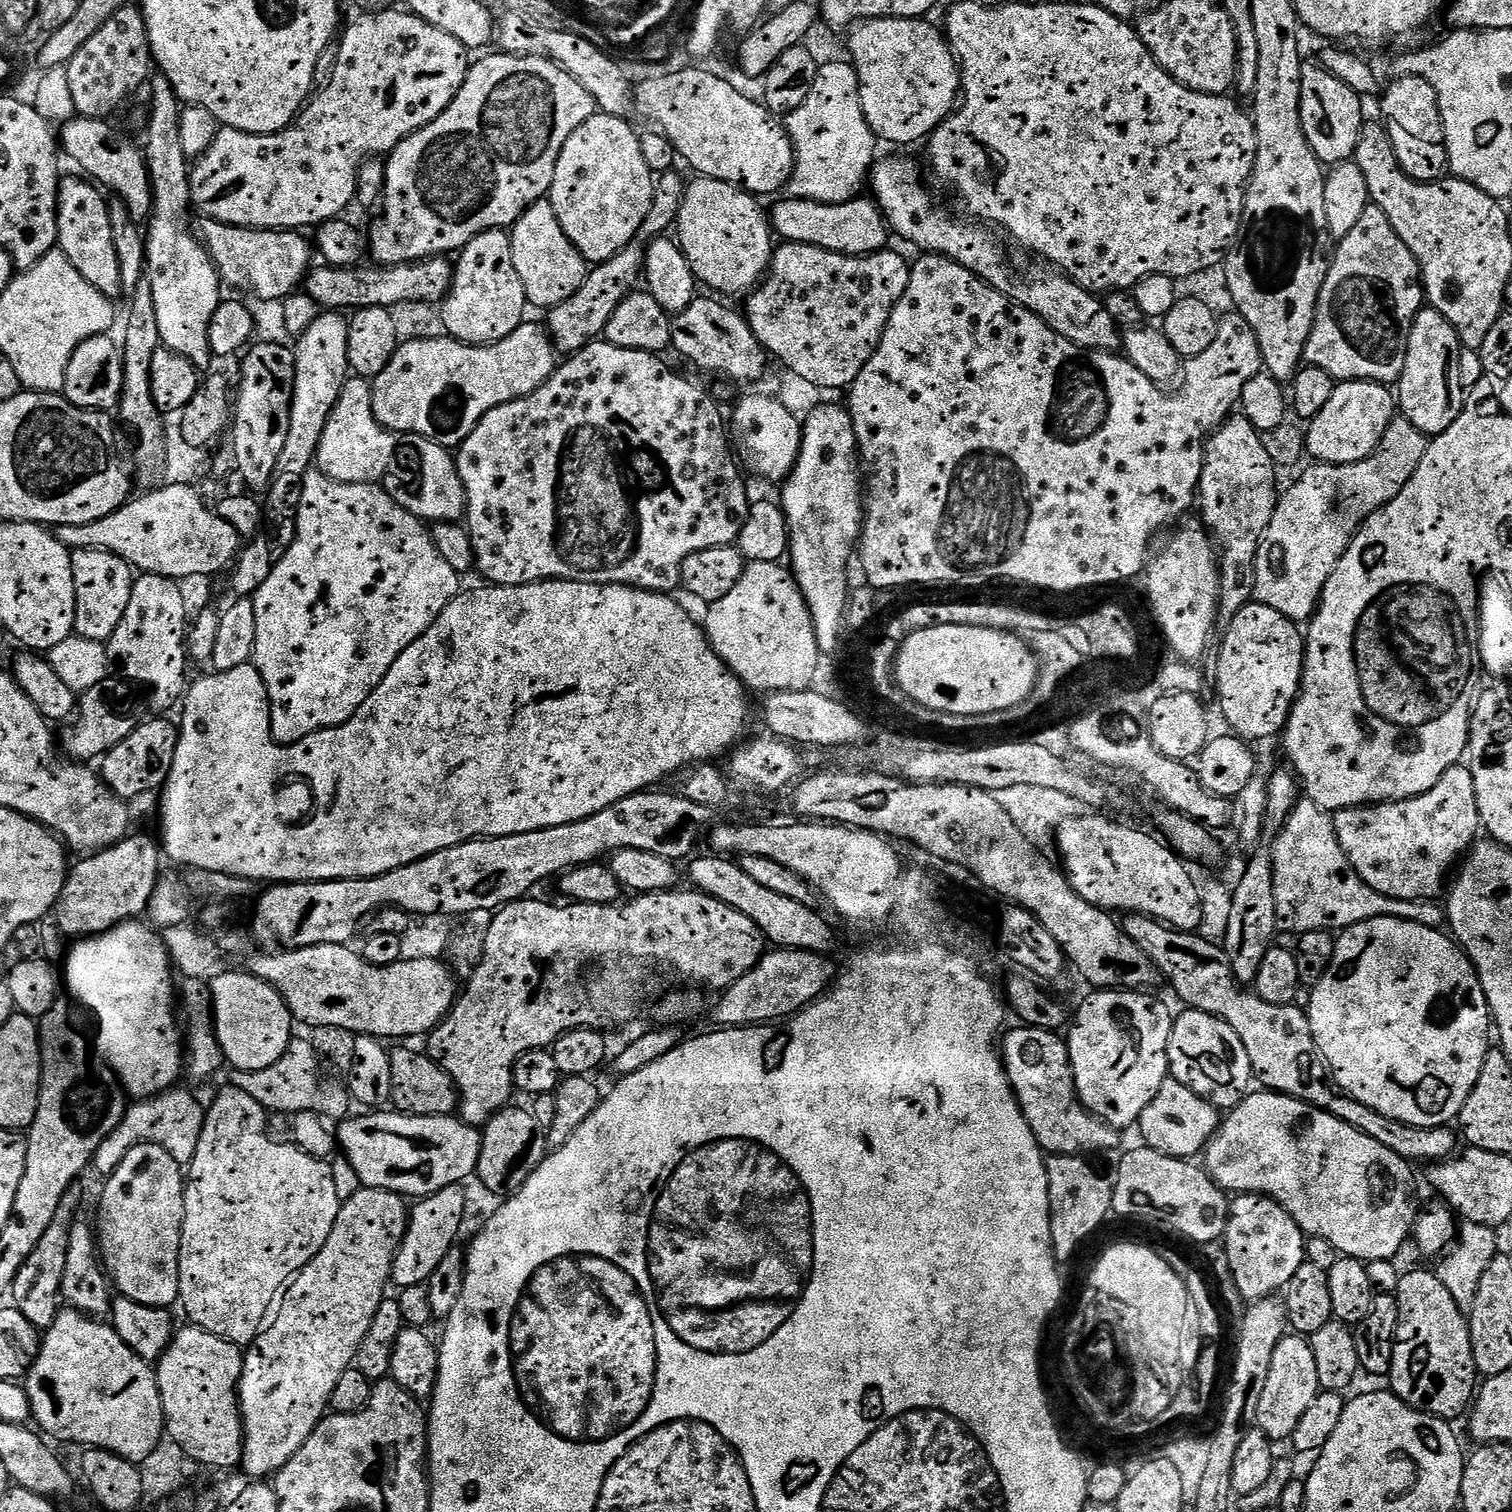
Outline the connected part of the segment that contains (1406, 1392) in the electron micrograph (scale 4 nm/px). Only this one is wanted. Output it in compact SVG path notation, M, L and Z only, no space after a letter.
M1432 1270L1405 1271L1401 1275L1394 1295L1398 1302L1398 1330L1396 1345L1392 1351L1391 1391L1408 1407L1436 1416L1440 1420L1452 1422L1455 1421L1455 1416L1463 1417L1469 1411L1478 1391L1478 1373L1465 1309L1460 1308L1458 1302L1454 1302L1454 1298L1450 1298L1446 1286L1442 1286L1442 1282Z

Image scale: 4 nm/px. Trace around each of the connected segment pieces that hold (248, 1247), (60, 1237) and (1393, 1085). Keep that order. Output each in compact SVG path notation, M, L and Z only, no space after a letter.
M231 1086L225 1087L225 1089L225 1092L224 1089L217 1091L216 1096L212 1099L212 1105L205 1111L204 1125L201 1137L198 1138L197 1150L194 1151L193 1160L186 1165L184 1221L180 1235L180 1299L178 1304L179 1307L184 1307L184 1312L188 1315L187 1319L191 1323L197 1324L202 1330L231 1344L247 1346L255 1342L265 1327L285 1285L316 1257L318 1250L322 1250L322 1246L326 1246L326 1242L330 1238L330 1230L334 1230L334 1222L338 1222L338 1210L342 1202L338 1198L338 1190L334 1187L332 1165L327 1159L312 1157L303 1152L295 1142L283 1144L280 1140L272 1140L271 1134L268 1133L270 1116L266 1109L258 1102L254 1102L254 1098L250 1098L250 1094L246 1094L246 1090Z
M78 1182L71 1184L58 1202L58 1207L54 1212L54 1219L50 1222L49 1229L43 1234L42 1239L29 1258L23 1264L21 1270L15 1275L12 1283L10 1300L20 1313L24 1314L31 1324L40 1332L47 1331L54 1322L54 1318L60 1311L61 1282L65 1276L66 1255L69 1254L69 1234L77 1221L76 1214L81 1211L82 1198L81 1186Z
M1383 916L1343 929L1339 933L1334 958L1326 974L1311 989L1312 997L1309 998L1308 1004L1306 1003L1306 1015L1316 1049L1320 1052L1335 1087L1343 1095L1352 1096L1359 1104L1370 1106L1370 1110L1378 1114L1386 1114L1386 1118L1394 1118L1398 1122L1406 1122L1419 1128L1442 1128L1451 1125L1459 1117L1466 1098L1470 1098L1470 1090L1474 1090L1474 1082L1478 1082L1478 1074L1482 1074L1482 1062L1490 1051L1490 1013L1482 982L1464 949L1451 935L1443 936L1438 929L1428 927L1427 923L1415 924Z

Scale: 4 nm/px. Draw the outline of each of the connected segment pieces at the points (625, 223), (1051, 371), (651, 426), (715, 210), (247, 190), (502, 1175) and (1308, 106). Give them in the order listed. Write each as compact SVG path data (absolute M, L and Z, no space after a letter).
M591 116L562 146L550 199L566 238L595 266L614 258L636 237L650 214L654 173L642 158L638 132L623 116Z
M935 254L919 258L917 264L911 265L906 294L902 294L898 306L894 306L880 345L870 362L862 366L862 374L858 374L847 393L846 407L852 413L858 456L866 473L864 526L858 541L858 560L860 556L860 564L868 575L867 583L882 590L904 588L907 584L961 584L972 588L987 580L1013 580L1016 584L1029 584L1048 592L1076 592L1079 588L1096 588L1099 584L1116 584L1131 576L1139 577L1150 559L1156 531L1175 525L1197 499L1205 441L1228 419L1231 408L1239 405L1246 382L1262 371L1260 348L1250 322L1235 310L1221 315L1214 342L1210 342L1203 354L1183 361L1184 385L1177 392L1168 392L1172 390L1162 390L1161 385L1146 378L1146 374L1123 355L1089 352L1087 348L1074 346L1074 342L1050 330L1029 308L1009 300L1003 292L991 288L958 262Z
M597 338L565 360L568 361L565 364L563 361L538 390L490 410L455 449L457 472L465 487L466 527L474 546L475 571L481 572L489 585L501 588L533 584L539 580L577 580L583 584L625 584L647 592L675 593L675 588L681 587L682 562L686 562L690 554L702 550L735 545L748 517L750 499L744 485L745 473L730 447L726 416L720 413L715 398L706 389L672 372L671 366L655 352L626 350Z
M700 176L689 183L684 190L680 213L674 225L681 252L686 262L690 262L690 270L696 275L697 281L716 292L725 292L732 296L735 292L747 294L764 279L772 262L774 251L774 233L769 217L760 209L761 201L751 192L735 184L727 184L709 176Z
M407 10L366 12L355 18L339 37L332 77L309 99L291 126L275 136L246 134L225 127L217 131L208 149L190 168L190 194L195 211L236 228L315 229L328 220L343 217L344 211L354 204L356 175L365 160L392 153L406 137L434 122L450 106L470 67L469 49L458 38L450 38L446 30L430 26L430 22Z
M509 1106L496 1112L484 1125L480 1136L481 1153L478 1154L475 1175L480 1176L487 1189L505 1198L520 1190L549 1151L545 1129L538 1126L527 1107Z
M1319 66L1305 67L1300 99L1302 134L1321 164L1335 166L1351 161L1355 157L1360 134L1366 123L1362 116L1360 97L1345 83L1332 77Z

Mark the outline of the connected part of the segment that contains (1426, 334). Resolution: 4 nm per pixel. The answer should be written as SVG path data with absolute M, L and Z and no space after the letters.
M1421 307L1408 335L1406 366L1402 366L1398 381L1398 408L1411 424L1418 426L1418 430L1429 438L1450 430L1464 408L1466 390L1462 386L1462 378L1458 378L1461 347L1454 326L1450 326L1450 322L1446 322L1436 308Z

